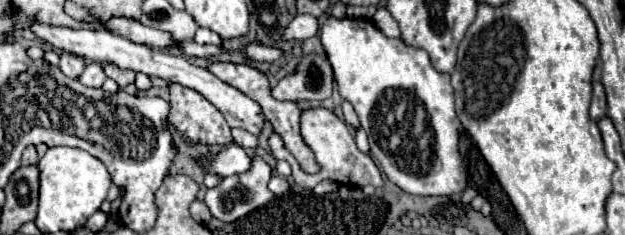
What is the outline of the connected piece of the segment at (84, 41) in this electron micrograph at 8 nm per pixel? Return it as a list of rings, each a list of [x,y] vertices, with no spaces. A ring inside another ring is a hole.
[[[30,20],[28,30],[34,32],[44,42],[52,44],[60,52],[64,50],[64,52],[76,54],[80,58],[88,58],[90,62],[98,62],[98,64],[116,64],[118,68],[142,72],[148,76],[158,76],[158,78],[164,78],[168,82],[178,82],[186,88],[192,88],[192,90],[200,92],[204,98],[208,98],[224,114],[226,122],[232,128],[244,128],[244,130],[252,132],[254,136],[260,134],[264,114],[262,114],[262,108],[258,106],[258,102],[248,98],[244,92],[232,88],[230,84],[222,82],[220,78],[216,78],[208,68],[202,68],[202,66],[188,62],[184,56],[174,56],[174,54],[166,54],[162,50],[154,50],[154,48],[148,48],[142,44],[134,44],[134,42],[120,38],[120,36],[114,36],[106,30],[82,30],[82,28],[74,30],[68,26],[52,26],[52,24],[46,24],[40,20]]]

